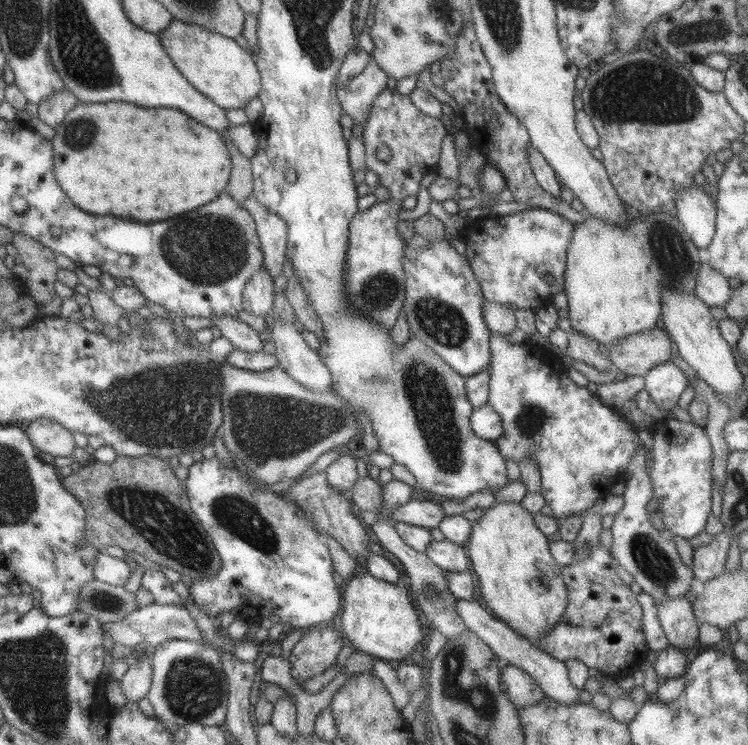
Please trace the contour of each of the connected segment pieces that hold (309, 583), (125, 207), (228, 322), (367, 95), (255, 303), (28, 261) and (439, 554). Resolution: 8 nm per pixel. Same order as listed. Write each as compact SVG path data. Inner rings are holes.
M215 456L209 459L201 457L201 460L193 461L193 463L188 466L188 471L187 477L183 480L182 484L188 498L190 509L201 523L201 526L205 529L205 532L212 539L212 545L215 547L221 559L221 568L211 578L191 580L191 586L188 587L188 592L194 605L206 614L207 617L214 620L217 619L220 612L229 612L229 614L233 615L234 619L243 619L249 623L260 625L260 623L267 618L272 624L286 622L289 626L292 626L293 629L302 631L308 628L329 625L333 616L335 616L335 612L340 608L339 602L341 602L341 594L339 594L338 587L335 586L335 580L333 580L333 574L331 573L334 568L332 567L332 560L330 559L328 548L318 532L313 528L308 518L298 507L298 504L291 501L288 497L283 497L280 493L259 489L259 485L255 484L253 478L241 476L235 467L223 465Z
M119 101L78 102L53 132L50 143L55 180L71 203L89 215L111 214L139 222L157 222L203 206L225 192L231 163L219 133L174 108L141 108ZM111 142L113 152L99 152Z
M236 315L212 316L211 321L213 322L211 326L215 326L221 332L221 337L227 338L235 349L248 353L262 351L258 332L245 322L236 319Z
M372 60L358 76L351 77L338 88L341 114L347 114L353 124L364 128L375 96L386 87L387 75Z
M261 264L243 287L242 309L255 316L269 314L274 299L273 283L274 280Z
M12 233L10 244L15 247L21 265L27 269L25 284L30 297L38 306L51 302L56 297L53 284L58 270L51 250L19 233Z
M431 539L427 543L424 553L433 564L442 568L443 571L467 571L467 566L469 566L470 563L467 561L463 547L447 539L441 541Z

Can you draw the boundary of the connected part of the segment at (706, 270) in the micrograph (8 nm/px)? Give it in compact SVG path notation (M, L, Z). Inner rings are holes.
M701 264L697 270L694 295L699 297L707 306L723 306L729 298L731 289L728 279L708 264Z

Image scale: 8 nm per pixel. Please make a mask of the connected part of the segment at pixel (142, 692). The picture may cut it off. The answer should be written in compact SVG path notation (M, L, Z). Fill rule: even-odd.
M143 651L136 662L132 663L128 671L119 682L120 689L127 701L138 701L146 697L151 684L150 654Z

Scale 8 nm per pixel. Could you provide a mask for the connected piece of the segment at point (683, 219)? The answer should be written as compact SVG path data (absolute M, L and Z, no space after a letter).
M692 186L675 195L675 217L697 249L707 249L715 232L716 203L708 191Z

